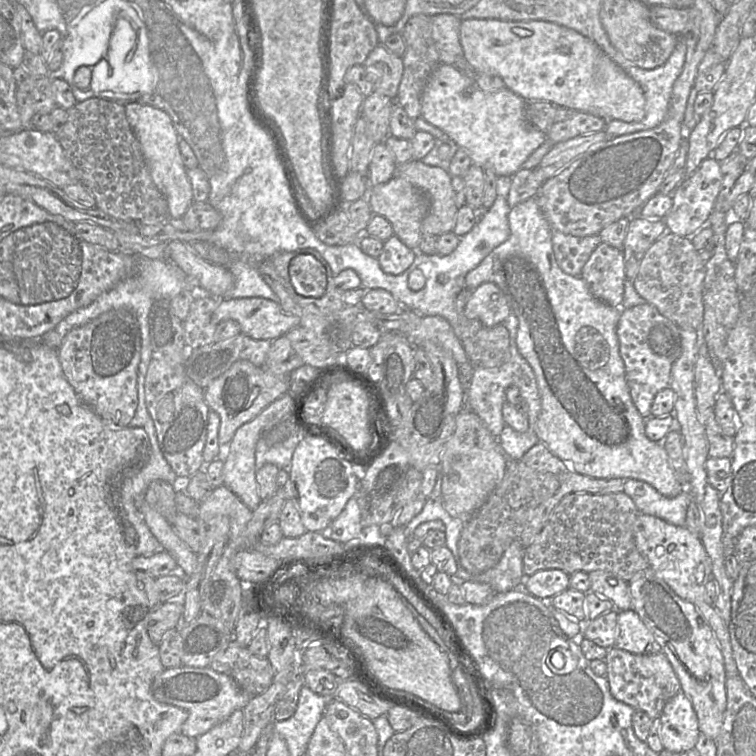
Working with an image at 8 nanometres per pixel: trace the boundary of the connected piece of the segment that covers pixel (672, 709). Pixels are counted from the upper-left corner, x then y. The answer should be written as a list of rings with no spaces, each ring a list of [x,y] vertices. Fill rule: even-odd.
[[[679,692],[666,703],[661,715],[655,719],[654,731],[667,751],[680,753],[695,748],[701,732],[693,705],[683,692]]]

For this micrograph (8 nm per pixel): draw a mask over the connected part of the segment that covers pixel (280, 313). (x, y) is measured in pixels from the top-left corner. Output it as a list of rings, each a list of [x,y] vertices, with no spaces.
[[[261,297],[219,300],[212,323],[218,325],[224,320],[238,322],[244,335],[271,341],[300,323],[299,317],[285,312],[278,302]]]

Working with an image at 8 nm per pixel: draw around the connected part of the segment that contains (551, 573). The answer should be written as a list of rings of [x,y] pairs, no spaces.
[[[559,569],[540,570],[526,577],[523,588],[540,599],[551,599],[569,588],[570,575]]]

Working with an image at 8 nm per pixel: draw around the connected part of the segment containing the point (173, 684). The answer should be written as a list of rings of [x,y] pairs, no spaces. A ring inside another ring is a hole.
[[[179,666],[165,668],[153,681],[153,697],[165,704],[184,709],[188,713],[181,726],[180,734],[196,738],[221,721],[228,718],[234,711],[244,709],[251,700],[230,676],[207,667]]]

